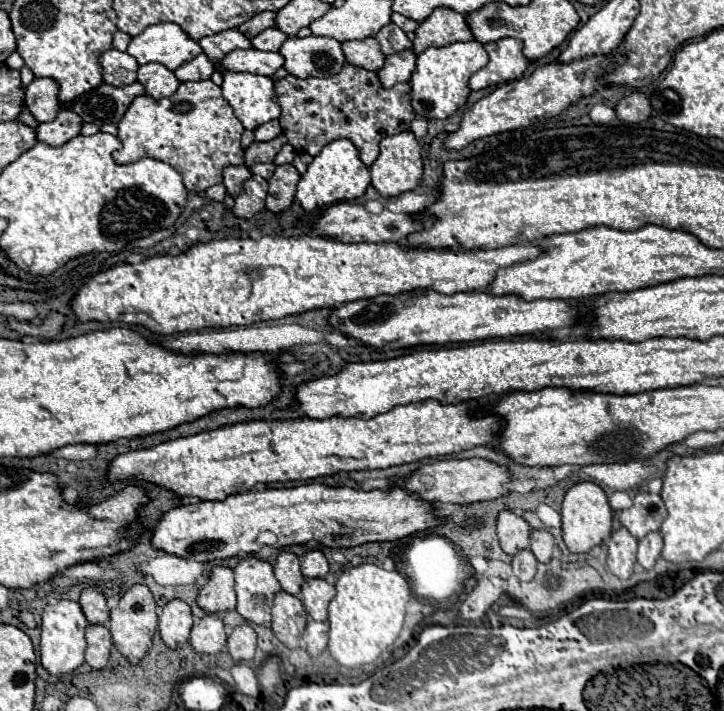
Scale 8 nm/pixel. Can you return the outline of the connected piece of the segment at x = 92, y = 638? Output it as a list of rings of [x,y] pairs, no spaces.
[[[88,625],[86,629],[86,663],[92,669],[104,669],[112,649],[112,637],[108,627],[104,625]]]

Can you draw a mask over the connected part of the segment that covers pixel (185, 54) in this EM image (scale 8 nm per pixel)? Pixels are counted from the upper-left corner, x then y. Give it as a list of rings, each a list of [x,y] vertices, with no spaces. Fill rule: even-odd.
[[[158,23],[150,25],[146,31],[136,35],[130,41],[126,53],[132,55],[138,61],[138,65],[162,63],[166,69],[174,71],[182,63],[200,55],[202,49],[196,41],[182,33],[180,25]]]

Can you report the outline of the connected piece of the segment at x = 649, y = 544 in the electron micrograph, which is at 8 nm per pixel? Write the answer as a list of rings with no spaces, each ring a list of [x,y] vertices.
[[[648,533],[646,537],[642,537],[638,541],[638,555],[636,561],[644,567],[644,569],[652,569],[656,559],[662,553],[662,537],[660,533]]]

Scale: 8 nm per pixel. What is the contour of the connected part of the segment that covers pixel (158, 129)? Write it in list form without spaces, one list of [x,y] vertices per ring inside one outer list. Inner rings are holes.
[[[210,79],[208,81],[188,81],[180,83],[178,91],[166,99],[154,101],[152,97],[140,95],[136,97],[124,117],[118,123],[118,139],[122,141],[122,149],[114,153],[114,161],[118,165],[128,165],[138,159],[150,157],[156,161],[164,161],[172,165],[182,177],[184,185],[188,191],[198,193],[204,191],[216,183],[222,183],[222,169],[228,165],[242,165],[244,163],[244,149],[240,147],[240,137],[242,137],[242,123],[236,119],[234,109],[224,101],[222,89],[214,85]]]

